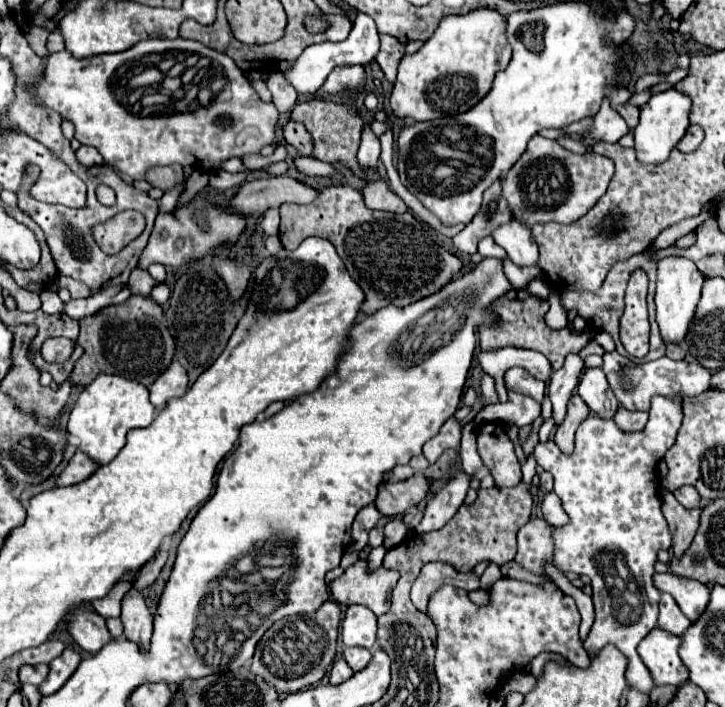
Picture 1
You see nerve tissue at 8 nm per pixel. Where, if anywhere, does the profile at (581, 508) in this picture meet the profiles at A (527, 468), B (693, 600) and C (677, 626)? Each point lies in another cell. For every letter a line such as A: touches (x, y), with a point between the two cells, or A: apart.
A: touches (535, 458)
B: touches (655, 584)
C: touches (658, 609)

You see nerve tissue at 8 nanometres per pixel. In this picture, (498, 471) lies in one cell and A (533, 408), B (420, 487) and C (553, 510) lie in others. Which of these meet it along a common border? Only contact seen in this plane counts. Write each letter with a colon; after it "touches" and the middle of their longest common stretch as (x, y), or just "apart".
A: touches (492, 421)
B: apart
C: apart

